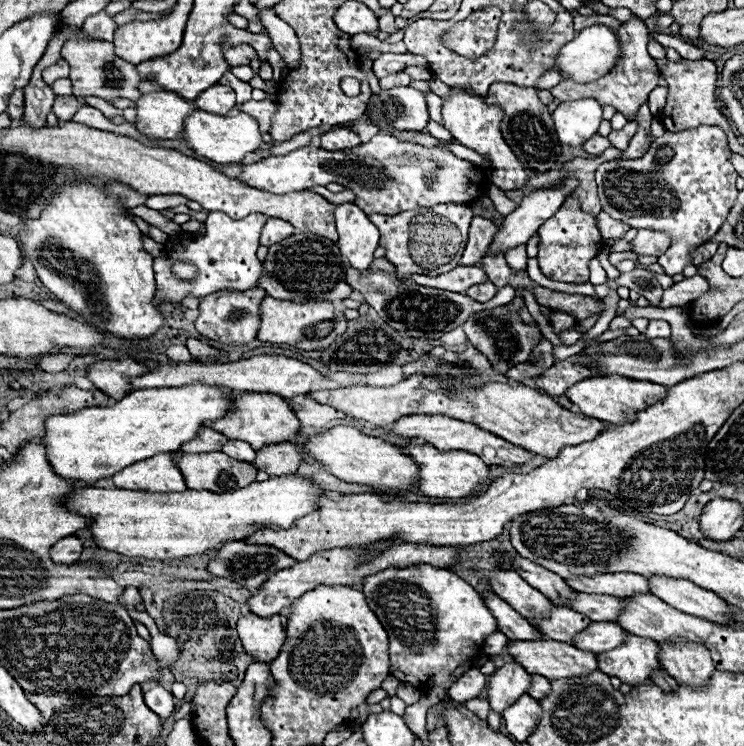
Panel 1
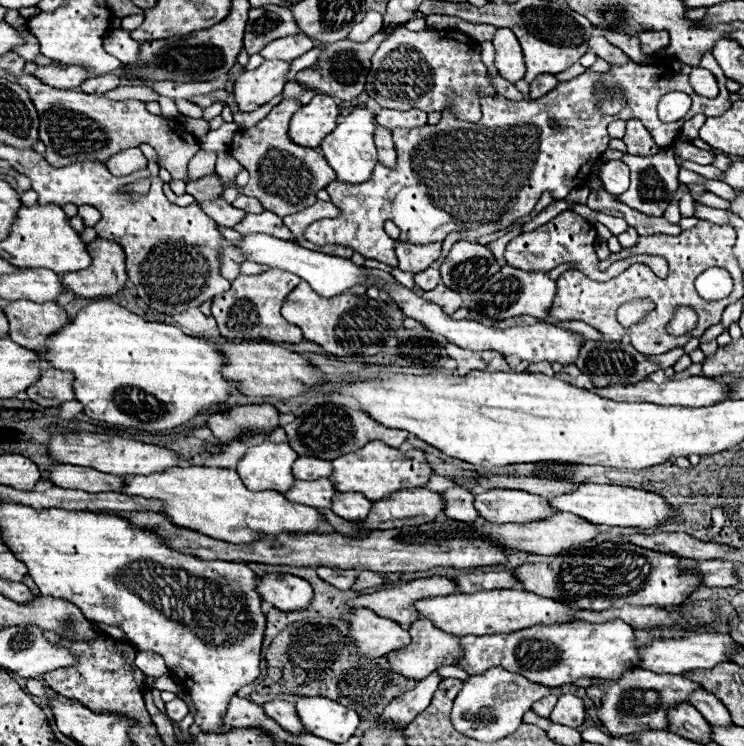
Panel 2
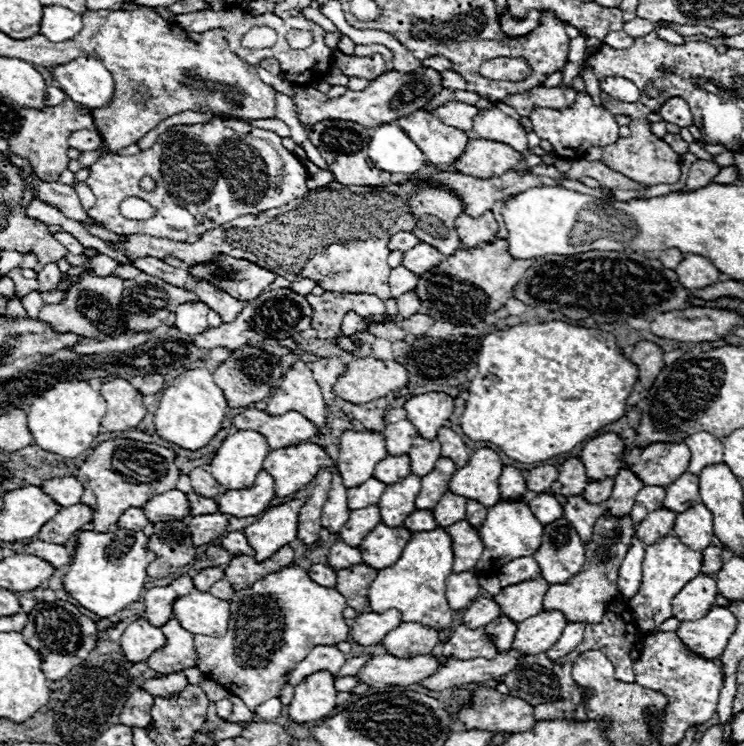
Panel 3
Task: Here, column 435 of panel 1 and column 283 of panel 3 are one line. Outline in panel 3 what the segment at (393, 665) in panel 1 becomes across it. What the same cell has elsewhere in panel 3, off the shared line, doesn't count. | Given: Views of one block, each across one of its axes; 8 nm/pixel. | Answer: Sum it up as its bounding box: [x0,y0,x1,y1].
[194,566,350,712]

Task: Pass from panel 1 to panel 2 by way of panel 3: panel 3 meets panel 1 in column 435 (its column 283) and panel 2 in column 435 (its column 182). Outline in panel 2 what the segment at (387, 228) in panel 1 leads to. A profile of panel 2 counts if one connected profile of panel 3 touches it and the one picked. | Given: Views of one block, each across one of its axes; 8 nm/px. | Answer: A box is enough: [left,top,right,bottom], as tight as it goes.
[396,242,442,274]

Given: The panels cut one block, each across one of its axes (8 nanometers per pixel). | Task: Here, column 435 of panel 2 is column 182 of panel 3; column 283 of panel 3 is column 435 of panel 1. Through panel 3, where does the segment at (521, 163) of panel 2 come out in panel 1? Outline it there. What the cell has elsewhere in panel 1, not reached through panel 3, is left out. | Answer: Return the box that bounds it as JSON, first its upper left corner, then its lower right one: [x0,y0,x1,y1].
[240,134,488,216]

